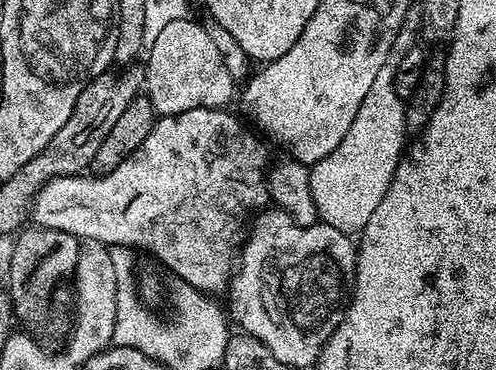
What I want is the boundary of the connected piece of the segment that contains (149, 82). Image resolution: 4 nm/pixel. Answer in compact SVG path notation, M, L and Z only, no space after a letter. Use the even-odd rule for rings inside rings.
M188 17L172 21L150 40L145 55L145 94L156 116L176 115L198 107L223 109L234 95L236 98L237 81L225 69L210 30L193 20Z

